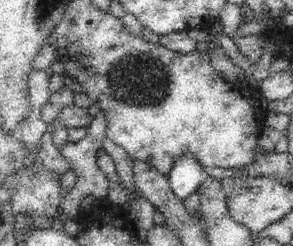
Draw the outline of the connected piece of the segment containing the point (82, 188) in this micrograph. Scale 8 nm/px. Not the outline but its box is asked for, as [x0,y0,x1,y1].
[59,112,109,220]

